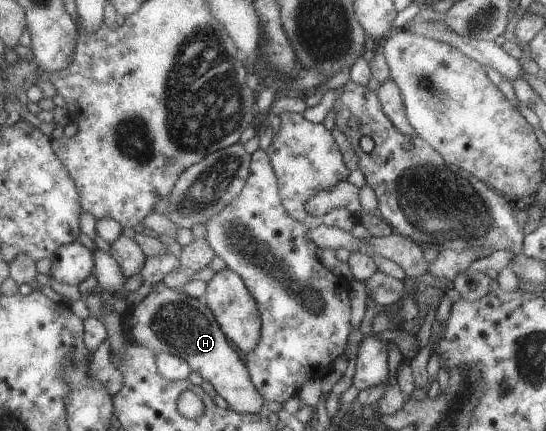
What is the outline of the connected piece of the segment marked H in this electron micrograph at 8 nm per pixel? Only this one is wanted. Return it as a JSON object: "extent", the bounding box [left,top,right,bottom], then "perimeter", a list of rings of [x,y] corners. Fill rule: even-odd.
{"extent":[121,282,266,414],"perimeter":[[[165,282],[155,283],[150,287],[150,292],[142,301],[140,301],[140,303],[138,303],[137,305],[130,305],[125,310],[125,312],[121,316],[121,324],[126,343],[145,346],[147,347],[147,349],[151,349],[151,351],[154,351],[155,355],[157,355],[157,353],[170,353],[171,355],[176,355],[181,359],[185,359],[185,361],[189,362],[189,365],[191,365],[194,371],[197,371],[197,373],[199,373],[205,380],[213,385],[217,393],[219,393],[220,396],[228,402],[228,405],[231,409],[235,409],[235,411],[239,413],[247,414],[259,414],[265,412],[263,405],[265,405],[266,399],[265,397],[263,397],[262,393],[259,393],[257,387],[255,387],[254,380],[251,377],[248,365],[246,364],[245,360],[241,359],[241,351],[235,351],[233,343],[231,343],[231,340],[226,336],[226,333],[223,331],[222,325],[217,321],[215,313],[213,313],[213,310],[206,301],[200,302],[199,299],[195,299],[195,297],[191,297],[191,295],[183,293],[183,291],[181,291],[179,288],[170,288]]]}

